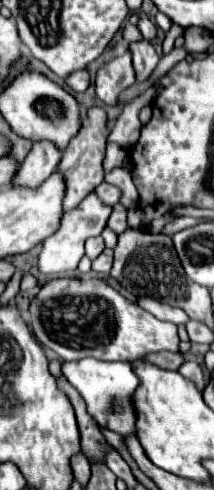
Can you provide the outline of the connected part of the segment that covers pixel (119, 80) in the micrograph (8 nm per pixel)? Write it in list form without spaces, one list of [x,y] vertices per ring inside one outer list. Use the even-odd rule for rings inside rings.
[[[126,51],[124,55],[112,57],[98,69],[96,75],[96,95],[106,103],[114,105],[116,97],[130,85],[134,85],[134,69],[132,69],[132,55]]]

